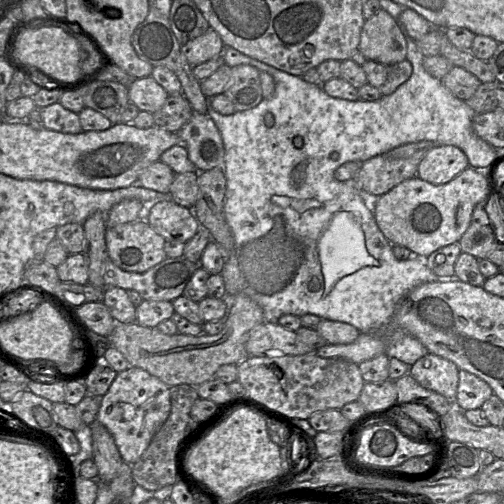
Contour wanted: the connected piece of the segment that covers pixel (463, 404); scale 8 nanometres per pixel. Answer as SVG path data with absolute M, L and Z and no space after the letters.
M459 370L459 383L455 405L462 411L480 409L483 403L493 395L490 385L465 370Z

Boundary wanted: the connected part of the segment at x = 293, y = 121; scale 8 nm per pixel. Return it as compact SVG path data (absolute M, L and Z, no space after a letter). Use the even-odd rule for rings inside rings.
M400 21L399 25L407 41L406 59L411 62L413 72L405 83L400 85L394 93L388 96L382 96L377 101L363 101L361 99L357 101L349 101L345 99L334 98L325 93L320 85L306 82L302 79L301 76L295 76L281 71L273 66L246 56L235 48L224 47L221 55L224 63L230 67L241 64L251 65L257 68L259 71L267 72L274 79L275 91L270 98L264 98L254 108L244 111L236 111L231 115L222 115L215 111L210 106L209 100L211 98L208 98L207 114L210 116L218 128L225 149L223 164L223 172L226 178L224 215L234 238L233 250L230 252L228 258L226 259L221 272L221 276L225 284L226 297L232 297L237 294L244 294L248 296L261 307L265 322L277 323L278 319L282 315L286 314L292 314L299 317L305 314L313 314L319 316L321 319L348 323L358 329L360 333L384 333L386 331L385 354L389 358L396 358L411 366L418 359L427 355L429 351L418 339L409 333L403 330L391 329L393 316L398 307L398 304L412 289L418 285L429 282L449 282L457 278L439 277L432 270L430 270L427 265L424 265L414 259L408 259L405 261L398 260L393 254L393 245L385 238L375 221L374 213L366 207L363 199L359 194L357 175L353 179L347 180L345 182L340 182L335 179L334 173L336 169L344 163L352 161L365 162L375 156L386 154L396 147L420 141L431 141L437 146L456 146L465 153L468 158L470 167L482 171L489 168L498 150L493 148L490 144L475 134L472 127L472 121L476 115L475 112L465 103L465 101L460 100L454 96L442 84L440 79L437 79L426 72L423 67L423 60L425 56L421 53L416 45L416 41L409 36L405 26ZM299 164L305 165L305 180L302 184L294 184L292 182L292 171Z

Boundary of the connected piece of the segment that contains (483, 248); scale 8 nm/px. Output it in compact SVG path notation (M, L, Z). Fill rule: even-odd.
M486 199L473 210L472 221L458 242L463 253L470 254L478 260L486 259L497 243L494 229L484 210Z

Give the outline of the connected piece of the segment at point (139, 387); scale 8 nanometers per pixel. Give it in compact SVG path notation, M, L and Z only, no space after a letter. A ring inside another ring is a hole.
M130 366L117 373L108 391L100 398L96 422L110 432L123 461L132 465L167 420L170 408L169 386L145 370Z

